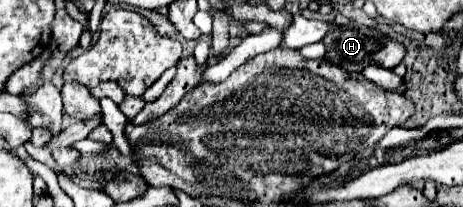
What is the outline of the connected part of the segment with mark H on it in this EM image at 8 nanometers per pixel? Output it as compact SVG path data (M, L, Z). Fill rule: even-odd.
M339 25L333 27L321 41L325 45L325 55L323 61L333 63L341 67L343 71L361 71L367 65L379 65L385 69L393 69L399 65L405 57L405 47L385 35L381 35L379 29L367 27L367 25Z

